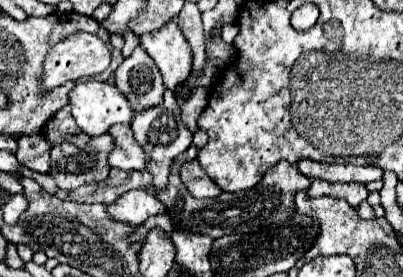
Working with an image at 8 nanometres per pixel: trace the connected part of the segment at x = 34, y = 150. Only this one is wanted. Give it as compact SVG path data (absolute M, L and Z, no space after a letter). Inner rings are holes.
M43 134L21 136L17 142L19 142L19 150L17 150L19 164L27 166L33 172L49 174L49 154L51 154L51 146L45 140L45 136Z

